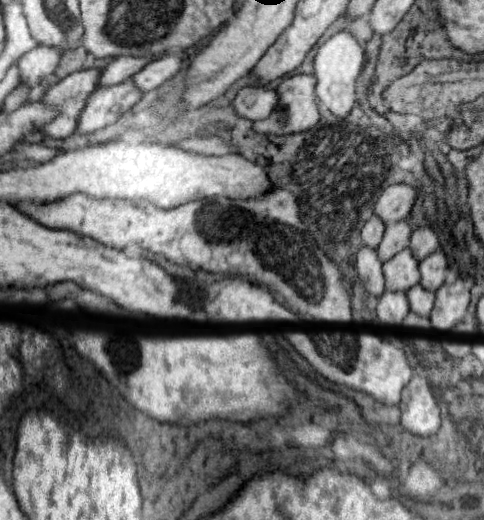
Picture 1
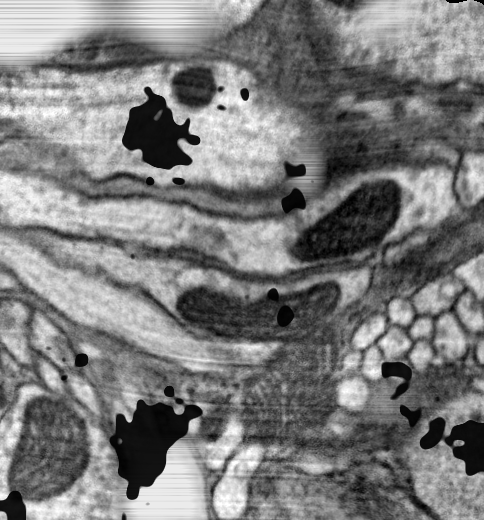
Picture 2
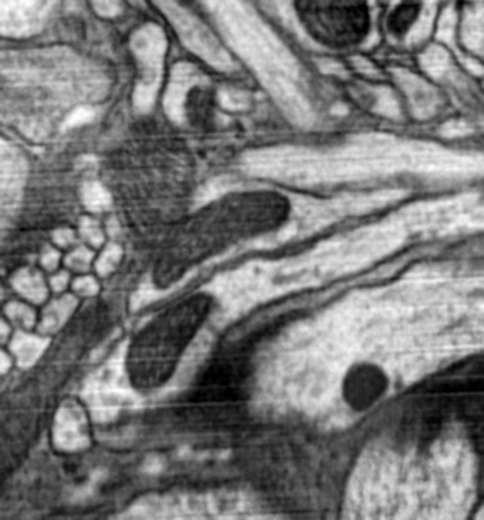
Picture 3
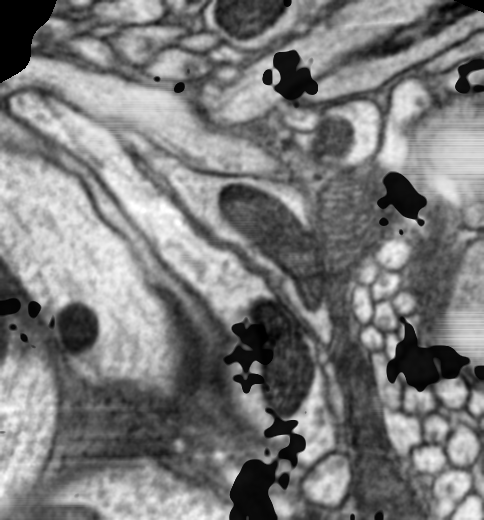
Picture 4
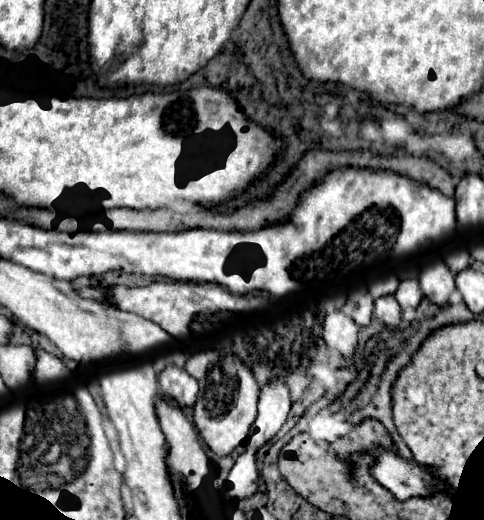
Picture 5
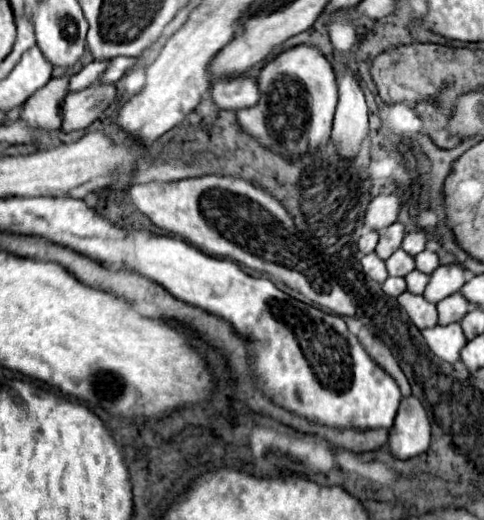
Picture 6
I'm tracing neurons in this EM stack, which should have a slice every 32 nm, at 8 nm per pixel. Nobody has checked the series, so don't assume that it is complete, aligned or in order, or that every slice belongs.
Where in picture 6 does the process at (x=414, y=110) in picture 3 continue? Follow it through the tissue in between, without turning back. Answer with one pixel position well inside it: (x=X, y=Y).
(x=42, y=112)

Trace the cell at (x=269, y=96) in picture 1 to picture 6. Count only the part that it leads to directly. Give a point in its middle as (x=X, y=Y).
(x=232, y=94)

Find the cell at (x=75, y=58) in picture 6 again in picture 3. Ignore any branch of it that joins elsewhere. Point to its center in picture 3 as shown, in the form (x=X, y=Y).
(x=409, y=22)

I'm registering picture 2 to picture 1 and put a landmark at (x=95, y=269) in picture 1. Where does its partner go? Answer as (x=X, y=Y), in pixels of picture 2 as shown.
(x=108, y=215)

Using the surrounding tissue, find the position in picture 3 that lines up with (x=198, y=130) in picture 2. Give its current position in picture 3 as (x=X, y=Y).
(x=340, y=353)

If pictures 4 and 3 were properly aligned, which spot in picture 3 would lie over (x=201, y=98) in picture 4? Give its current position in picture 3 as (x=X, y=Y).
(x=346, y=123)

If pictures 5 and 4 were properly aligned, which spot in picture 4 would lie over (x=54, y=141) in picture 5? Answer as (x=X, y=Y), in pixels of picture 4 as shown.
(x=11, y=208)

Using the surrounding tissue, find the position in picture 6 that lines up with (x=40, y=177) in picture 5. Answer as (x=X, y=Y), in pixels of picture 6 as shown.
(x=5, y=286)

